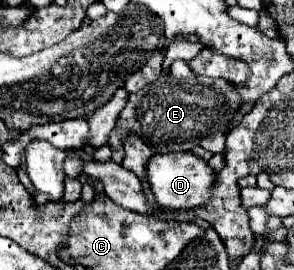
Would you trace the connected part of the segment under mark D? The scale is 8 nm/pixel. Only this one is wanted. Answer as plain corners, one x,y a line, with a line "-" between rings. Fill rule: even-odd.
172,152
172,154
154,154
148,162
148,182
158,204
168,210
188,210
204,206
210,200
210,190
216,184
216,170
208,166
206,160
194,156
192,152

